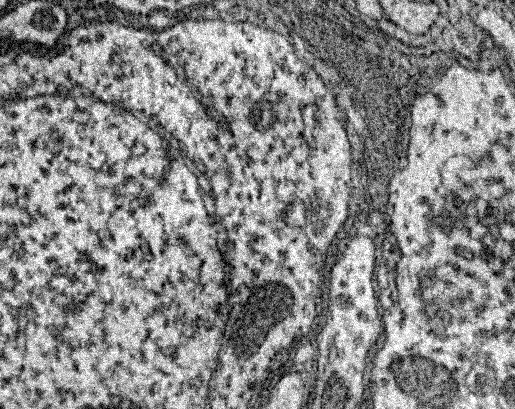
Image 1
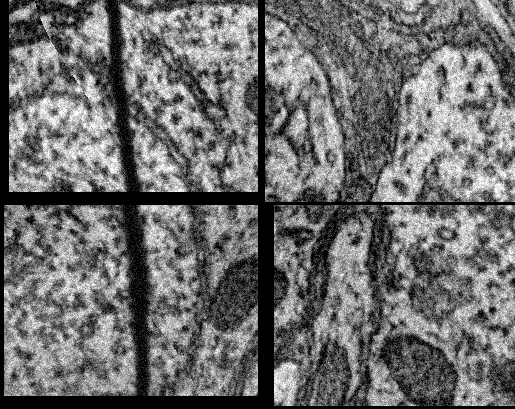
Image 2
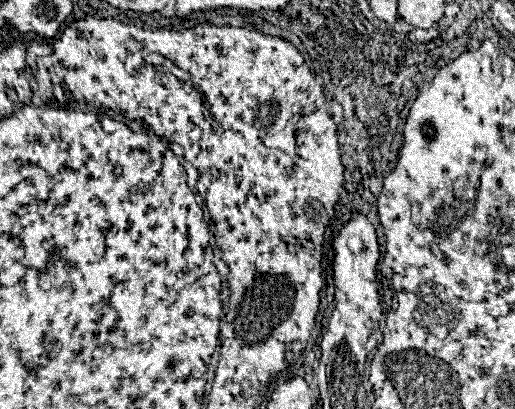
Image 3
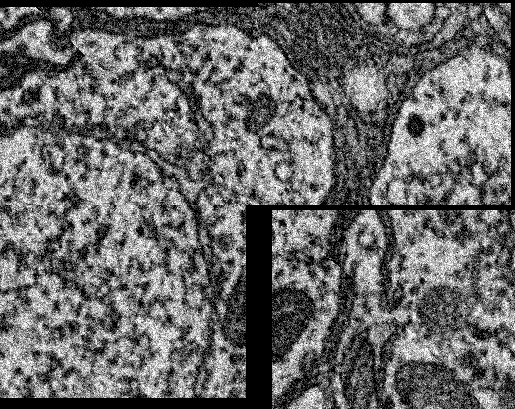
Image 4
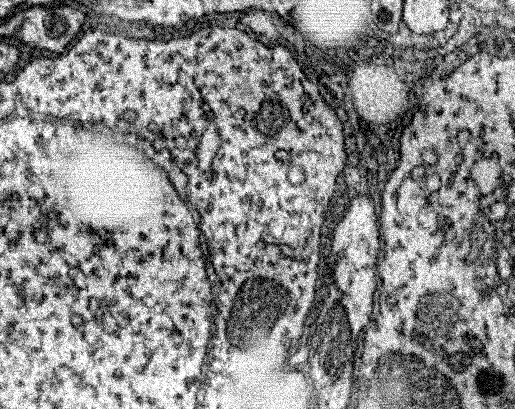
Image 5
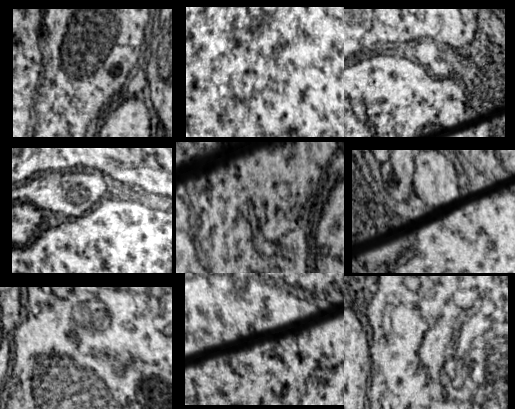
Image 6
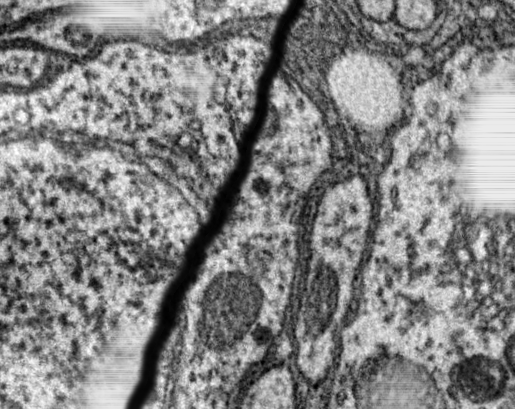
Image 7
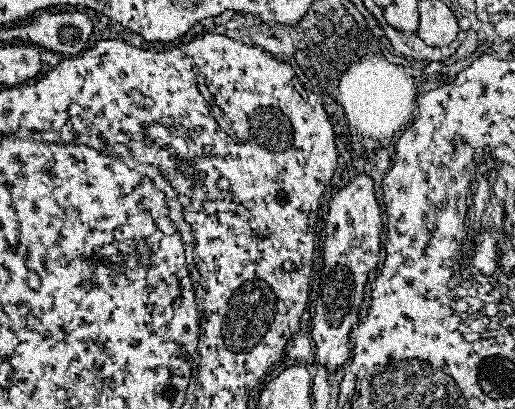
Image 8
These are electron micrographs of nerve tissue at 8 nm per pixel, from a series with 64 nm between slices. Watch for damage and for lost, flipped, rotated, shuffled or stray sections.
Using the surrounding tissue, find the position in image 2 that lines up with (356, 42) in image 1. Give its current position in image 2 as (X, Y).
(350, 13)

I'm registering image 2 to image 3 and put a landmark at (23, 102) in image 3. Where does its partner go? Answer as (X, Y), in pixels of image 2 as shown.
(41, 96)

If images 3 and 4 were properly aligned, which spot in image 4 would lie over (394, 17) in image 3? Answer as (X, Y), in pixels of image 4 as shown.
(377, 16)

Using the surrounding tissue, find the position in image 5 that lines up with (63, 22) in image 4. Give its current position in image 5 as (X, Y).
(71, 22)

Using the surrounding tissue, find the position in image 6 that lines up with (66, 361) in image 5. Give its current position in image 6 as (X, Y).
(243, 71)

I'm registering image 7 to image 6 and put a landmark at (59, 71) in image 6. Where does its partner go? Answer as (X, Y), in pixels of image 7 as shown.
(201, 337)

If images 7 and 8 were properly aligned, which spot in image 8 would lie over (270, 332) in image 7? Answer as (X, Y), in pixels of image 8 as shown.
(288, 333)

